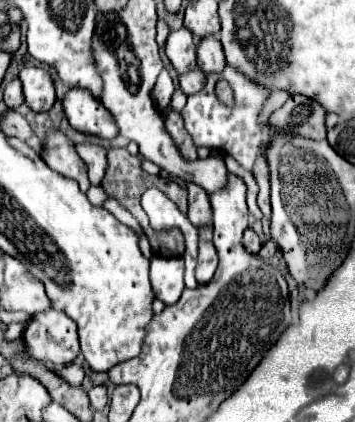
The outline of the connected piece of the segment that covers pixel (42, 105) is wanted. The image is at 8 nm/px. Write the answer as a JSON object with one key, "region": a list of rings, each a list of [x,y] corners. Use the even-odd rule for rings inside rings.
{"region":[[[25,67],[19,73],[25,103],[33,111],[49,111],[55,103],[55,87],[51,75],[41,67]]]}

